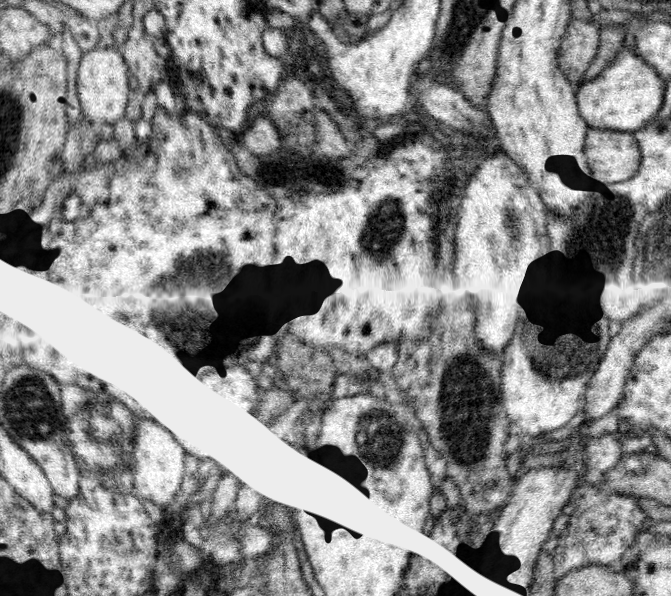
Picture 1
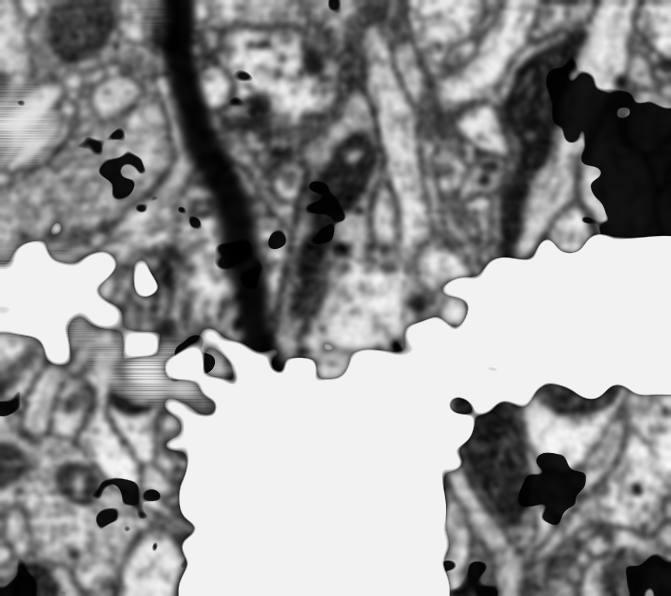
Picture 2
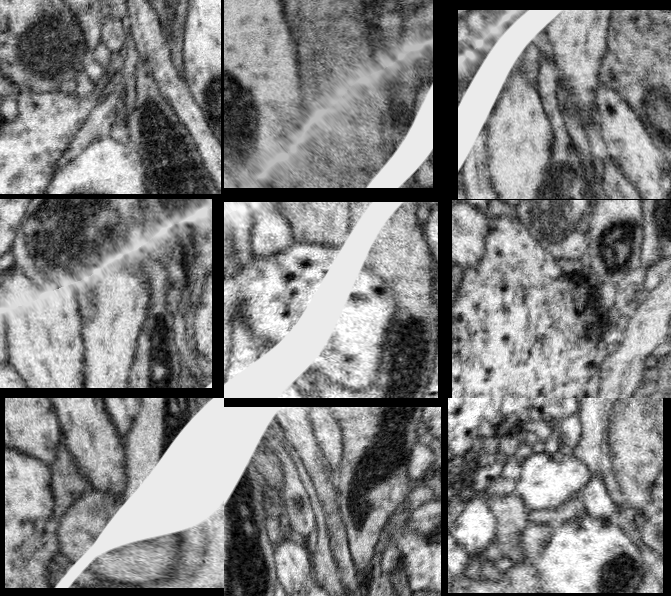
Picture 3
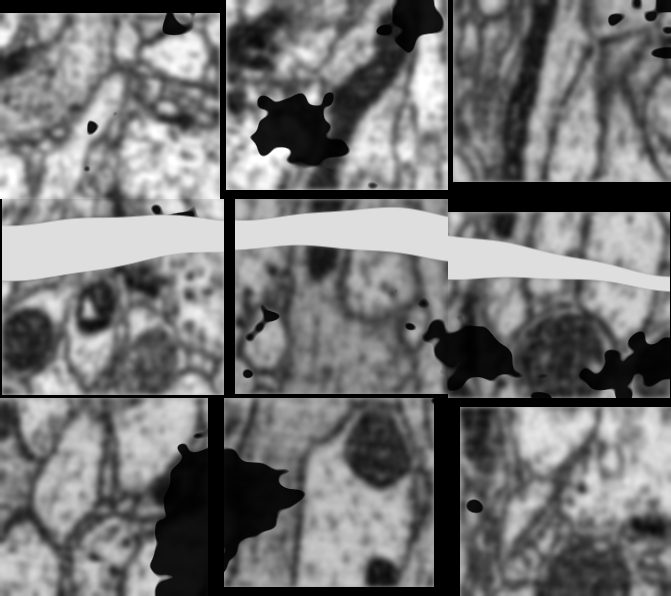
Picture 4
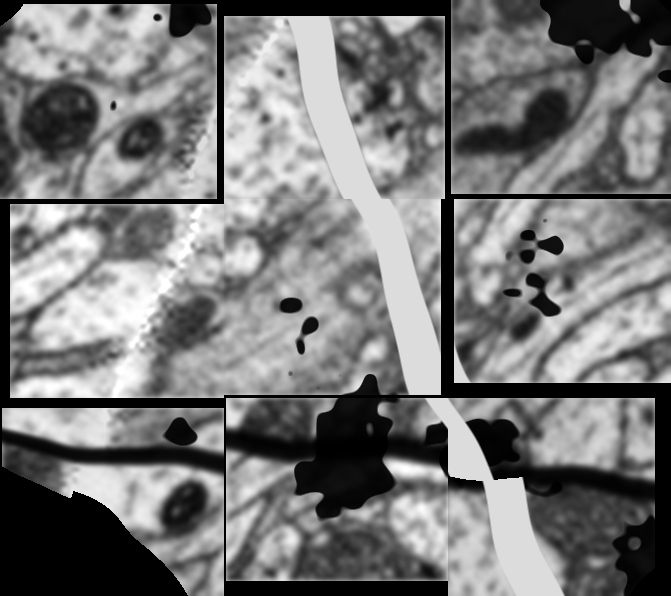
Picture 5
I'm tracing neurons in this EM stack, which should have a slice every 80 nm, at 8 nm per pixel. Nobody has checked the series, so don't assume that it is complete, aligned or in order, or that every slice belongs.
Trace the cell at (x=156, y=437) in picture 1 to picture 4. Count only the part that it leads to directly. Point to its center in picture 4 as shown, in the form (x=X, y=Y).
(x=154, y=434)

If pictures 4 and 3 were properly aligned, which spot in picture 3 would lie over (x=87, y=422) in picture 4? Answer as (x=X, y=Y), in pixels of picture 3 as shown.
(x=580, y=132)

